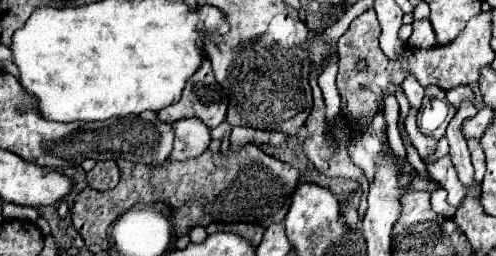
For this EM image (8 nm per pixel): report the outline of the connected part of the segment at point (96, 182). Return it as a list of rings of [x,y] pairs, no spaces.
[[[113,160],[97,161],[93,170],[87,172],[87,182],[95,190],[111,190],[117,186],[121,172]]]

